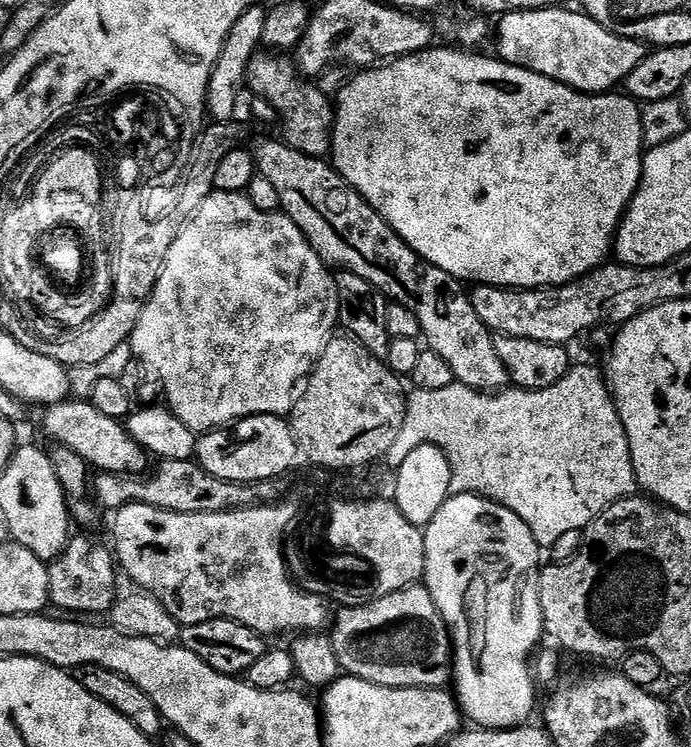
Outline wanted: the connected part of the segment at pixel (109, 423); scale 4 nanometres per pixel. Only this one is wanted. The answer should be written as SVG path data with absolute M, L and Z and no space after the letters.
M69 398L61 404L51 405L45 412L48 412L44 416L45 434L57 440L55 443L59 447L69 448L78 454L97 473L140 474L149 467L149 457L134 442L125 425L114 418L106 418L106 414L102 414L102 410L98 410L87 399Z

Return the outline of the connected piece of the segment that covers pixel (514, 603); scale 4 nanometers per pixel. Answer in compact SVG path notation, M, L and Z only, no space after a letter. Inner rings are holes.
M452 494L442 510L434 514L427 528L423 529L424 545L426 546L426 562L424 563L423 587L427 588L430 598L434 598L434 606L439 610L440 617L444 619L444 627L448 630L451 647L454 649L454 695L460 705L461 713L473 720L473 725L484 730L511 730L519 728L525 723L524 720L532 712L536 704L537 681L534 679L533 669L530 667L530 657L537 651L540 636L545 635L544 623L542 622L542 606L538 598L538 586L540 585L540 574L542 563L540 555L542 549L540 543L530 534L530 526L514 514L514 510L506 510L506 506L495 504L485 496L471 496L470 494Z

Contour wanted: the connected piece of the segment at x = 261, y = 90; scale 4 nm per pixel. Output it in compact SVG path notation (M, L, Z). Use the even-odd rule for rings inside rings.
M268 50L257 52L248 67L246 84L249 89L252 87L253 97L260 97L273 104L282 126L284 124L284 143L307 156L324 158L331 153L332 126L336 122L333 101L323 96L315 83L305 82L291 59Z

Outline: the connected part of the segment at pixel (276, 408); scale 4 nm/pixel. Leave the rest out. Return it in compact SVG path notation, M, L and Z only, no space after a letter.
M213 190L198 206L194 215L189 216L184 227L180 229L178 238L174 238L174 246L170 246L170 254L166 254L166 262L162 266L162 274L158 274L158 282L144 304L142 314L138 318L138 326L134 326L134 334L130 341L132 355L141 365L153 368L160 375L160 384L168 395L167 407L192 432L203 434L227 429L238 420L251 416L287 417L292 411L294 397L298 389L312 375L312 368L318 362L322 350L328 345L338 328L340 319L340 300L336 296L334 276L329 265L310 246L310 242L298 230L298 226L285 216L283 211L263 212L248 201L244 192L217 192Z

